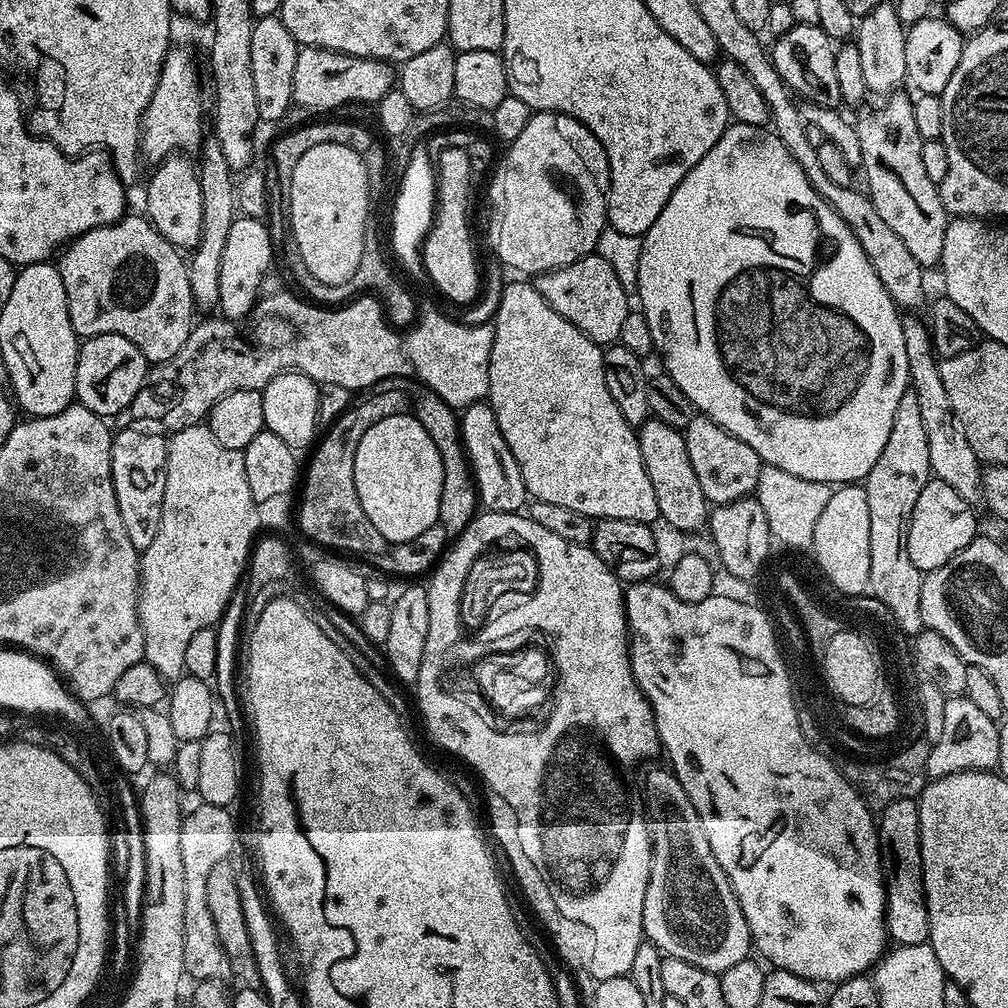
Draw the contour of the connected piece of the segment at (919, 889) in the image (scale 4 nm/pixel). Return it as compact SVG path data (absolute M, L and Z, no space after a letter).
M902 798L890 802L890 806L879 809L876 836L880 839L880 865L884 868L884 921L888 927L888 939L896 946L927 944L930 918L924 897L919 803L913 798Z

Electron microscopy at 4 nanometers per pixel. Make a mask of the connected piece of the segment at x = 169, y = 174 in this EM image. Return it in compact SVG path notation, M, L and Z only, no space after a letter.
M173 154L155 165L152 177L148 180L148 193L144 204L148 207L147 219L178 250L191 250L198 246L202 234L202 186L195 163L187 155Z

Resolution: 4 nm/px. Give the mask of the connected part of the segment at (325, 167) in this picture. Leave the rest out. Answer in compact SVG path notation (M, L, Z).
M319 144L310 146L302 158L298 158L298 166L294 166L294 174L286 185L288 192L288 212L292 215L292 236L296 239L295 255L304 264L304 269L320 284L338 286L350 278L360 266L363 256L363 242L366 235L364 223L368 220L368 171L364 159L350 146L337 144Z

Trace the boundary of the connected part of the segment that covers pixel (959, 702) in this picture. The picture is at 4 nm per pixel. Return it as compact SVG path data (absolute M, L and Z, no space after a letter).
M966 695L950 696L946 699L946 711L942 718L942 738L938 738L928 749L929 777L949 776L959 772L986 772L996 768L998 762L997 721L978 710Z

